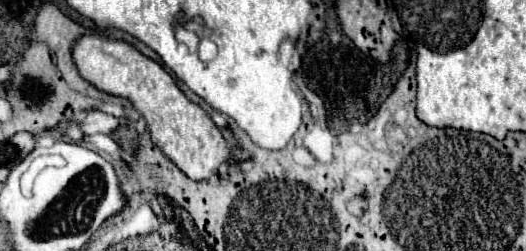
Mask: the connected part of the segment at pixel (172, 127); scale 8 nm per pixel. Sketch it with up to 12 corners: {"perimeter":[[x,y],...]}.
{"perimeter":[[76,39],[80,75],[124,97],[190,179],[230,161],[206,111],[134,45]]}

